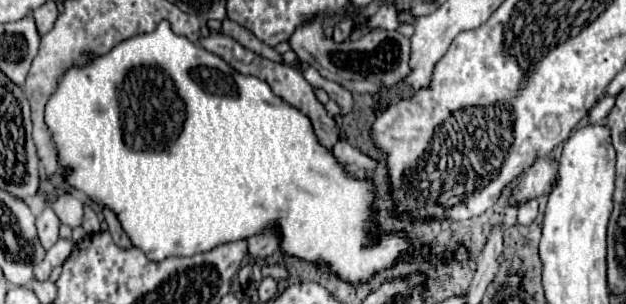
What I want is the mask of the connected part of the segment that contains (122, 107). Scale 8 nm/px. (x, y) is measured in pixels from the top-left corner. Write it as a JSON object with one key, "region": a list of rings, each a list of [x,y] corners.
{"region":[[[161,21],[157,25],[157,29],[151,33],[135,35],[127,41],[121,41],[107,55],[93,57],[91,63],[83,69],[77,69],[77,67],[69,69],[61,77],[55,95],[51,95],[51,99],[47,101],[45,123],[53,131],[53,141],[59,151],[59,161],[67,173],[67,183],[73,189],[85,191],[101,207],[109,207],[111,211],[115,211],[125,233],[129,235],[131,243],[135,247],[143,249],[147,253],[147,257],[153,261],[161,261],[169,255],[187,257],[187,255],[211,251],[217,245],[247,239],[247,237],[263,231],[269,223],[273,223],[281,229],[281,235],[283,235],[281,249],[285,253],[295,255],[305,261],[311,261],[311,263],[321,261],[327,265],[329,271],[337,273],[341,279],[345,279],[349,283],[367,281],[373,273],[381,271],[383,267],[393,265],[395,257],[399,257],[401,253],[407,253],[409,241],[405,239],[403,233],[379,235],[377,241],[373,241],[367,235],[367,231],[373,225],[371,215],[369,215],[369,209],[373,203],[373,181],[371,179],[359,181],[359,179],[351,177],[343,169],[343,165],[333,157],[333,153],[317,143],[311,121],[301,111],[297,111],[295,107],[287,105],[281,97],[277,97],[265,81],[261,81],[257,77],[235,73],[235,69],[229,67],[221,57],[205,51],[203,47],[193,45],[187,37],[175,35],[169,21]]]}

